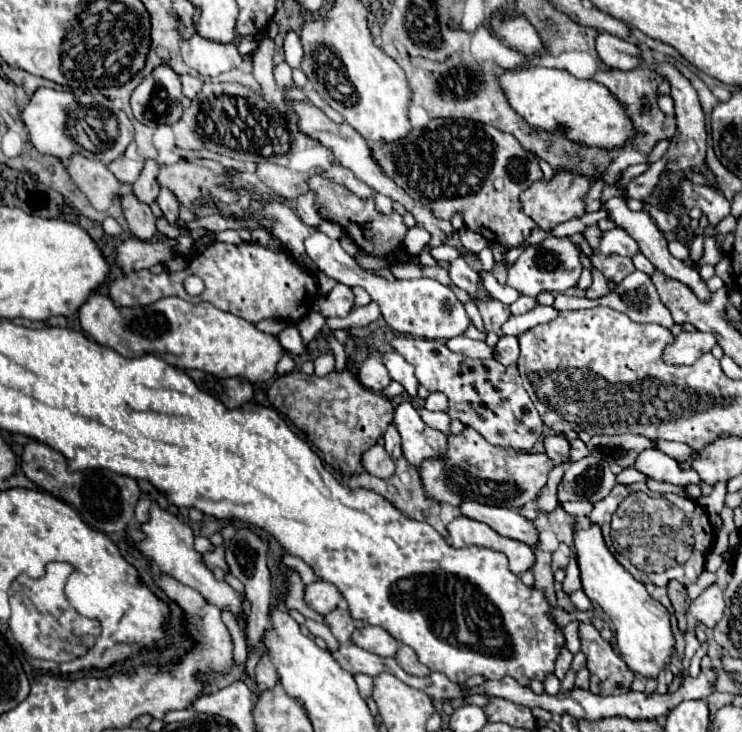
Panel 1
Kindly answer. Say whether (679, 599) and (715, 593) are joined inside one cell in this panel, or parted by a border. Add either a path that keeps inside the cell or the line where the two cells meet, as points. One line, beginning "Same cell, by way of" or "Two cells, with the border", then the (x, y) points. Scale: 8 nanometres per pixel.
Two cells, with the border (689, 602), (687, 606), (687, 617), (689, 617), (690, 619)

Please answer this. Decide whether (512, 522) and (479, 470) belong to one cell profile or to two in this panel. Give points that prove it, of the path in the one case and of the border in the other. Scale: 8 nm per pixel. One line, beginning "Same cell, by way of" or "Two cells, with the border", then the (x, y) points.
Two cells, with the border (459, 507), (462, 502), (469, 500), (485, 505), (496, 505), (497, 507), (508, 507), (512, 510), (518, 510)

